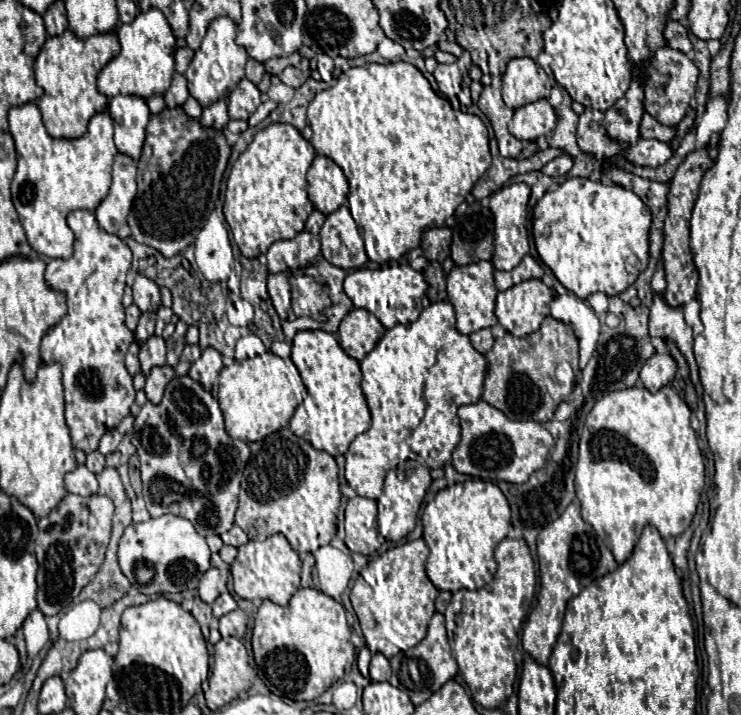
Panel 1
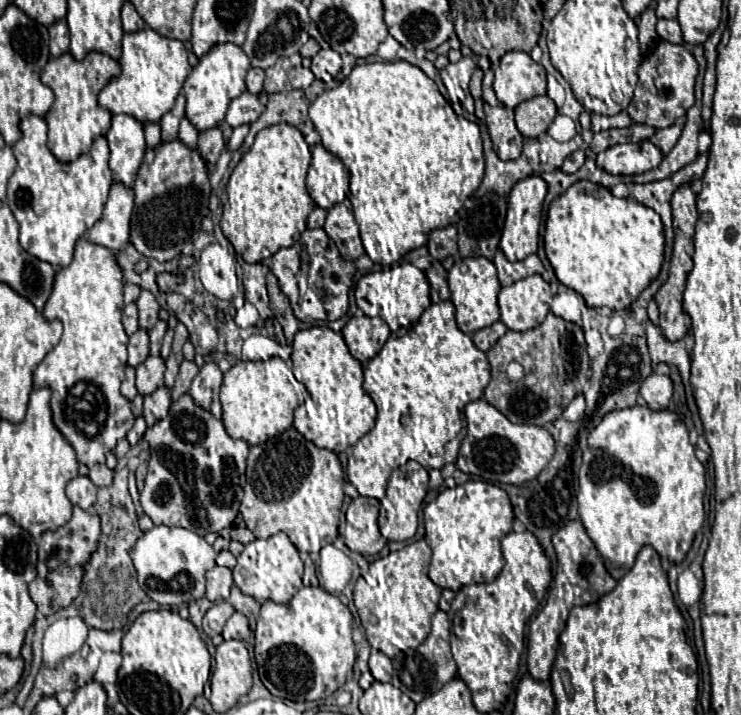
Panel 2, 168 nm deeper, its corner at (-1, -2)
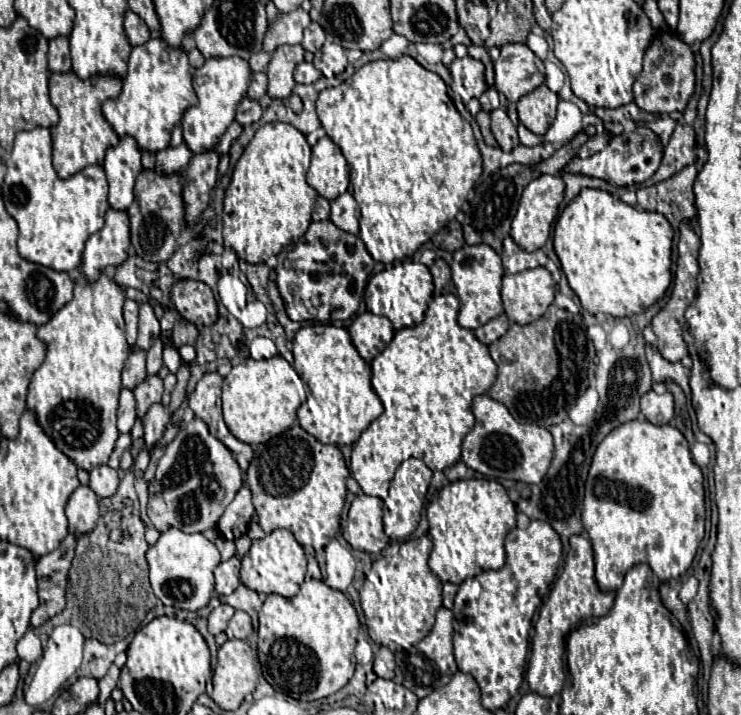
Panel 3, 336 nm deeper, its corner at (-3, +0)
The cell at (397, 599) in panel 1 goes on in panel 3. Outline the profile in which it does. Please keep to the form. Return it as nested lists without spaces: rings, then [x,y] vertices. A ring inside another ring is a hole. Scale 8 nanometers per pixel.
[[[423,535],[405,541],[397,555],[373,561],[373,567],[359,589],[359,597],[369,637],[375,643],[395,643],[409,649],[429,635],[435,623],[435,613],[441,607],[441,581],[427,567],[431,547],[431,539]]]

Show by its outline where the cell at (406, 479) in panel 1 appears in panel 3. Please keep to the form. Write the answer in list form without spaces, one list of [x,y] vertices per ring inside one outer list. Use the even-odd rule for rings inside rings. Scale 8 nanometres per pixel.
[[[411,457],[399,465],[399,469],[391,481],[388,497],[384,499],[383,525],[384,532],[388,537],[405,539],[417,529],[422,511],[425,508],[425,495],[427,495],[427,487],[429,487],[431,477],[433,477],[433,471],[421,459]]]

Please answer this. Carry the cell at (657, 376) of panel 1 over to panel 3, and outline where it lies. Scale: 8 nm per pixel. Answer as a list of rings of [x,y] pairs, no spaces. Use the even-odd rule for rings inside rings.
[[[653,389],[647,391],[641,399],[641,413],[655,425],[669,423],[673,419],[673,395],[669,391],[665,391],[663,395],[655,393]]]

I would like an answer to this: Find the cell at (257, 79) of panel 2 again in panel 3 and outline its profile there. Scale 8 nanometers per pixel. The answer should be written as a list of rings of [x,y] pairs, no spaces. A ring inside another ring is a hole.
[[[253,73],[251,85],[247,89],[247,97],[261,99],[267,93],[267,75],[265,73]]]

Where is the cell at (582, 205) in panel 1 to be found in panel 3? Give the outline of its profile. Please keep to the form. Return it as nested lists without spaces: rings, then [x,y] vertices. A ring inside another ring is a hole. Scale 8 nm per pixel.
[[[581,189],[581,193],[561,211],[553,229],[553,247],[567,275],[571,289],[589,313],[609,313],[613,317],[633,317],[651,307],[671,283],[671,241],[673,229],[657,211],[635,209],[613,199],[601,189]]]

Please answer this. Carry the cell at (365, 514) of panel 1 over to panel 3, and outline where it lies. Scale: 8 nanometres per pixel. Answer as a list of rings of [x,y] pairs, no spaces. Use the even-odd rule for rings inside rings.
[[[365,493],[357,495],[351,503],[347,519],[345,541],[359,551],[379,553],[389,537],[383,533],[383,501],[379,497],[369,497]]]

